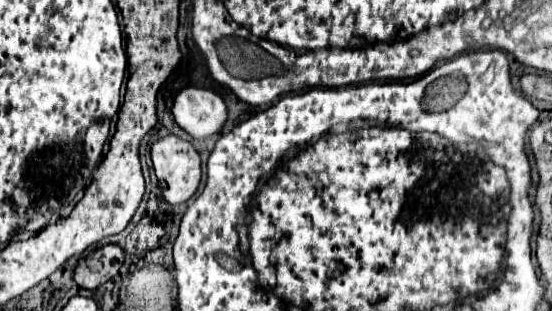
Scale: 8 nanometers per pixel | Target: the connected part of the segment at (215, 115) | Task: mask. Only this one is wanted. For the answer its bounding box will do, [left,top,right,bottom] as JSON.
[171,87,227,139]

